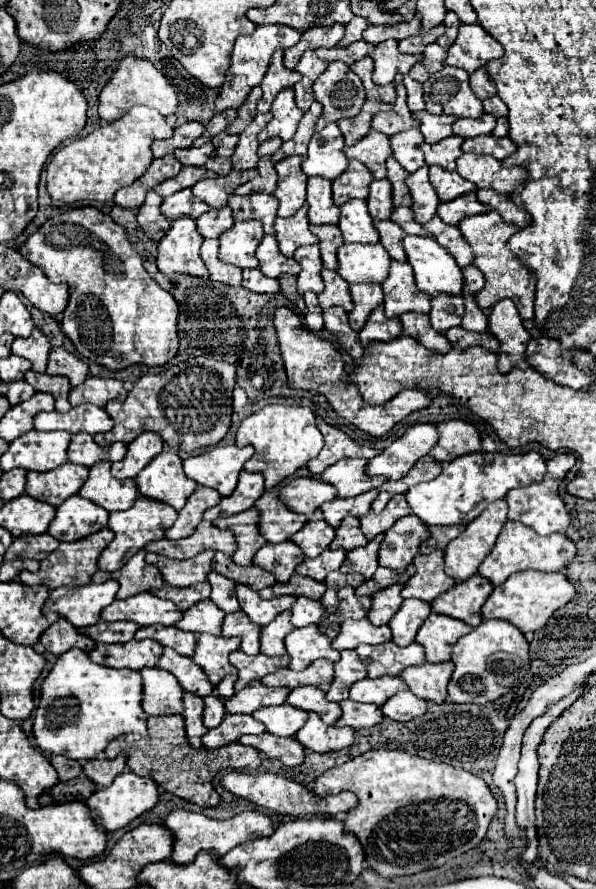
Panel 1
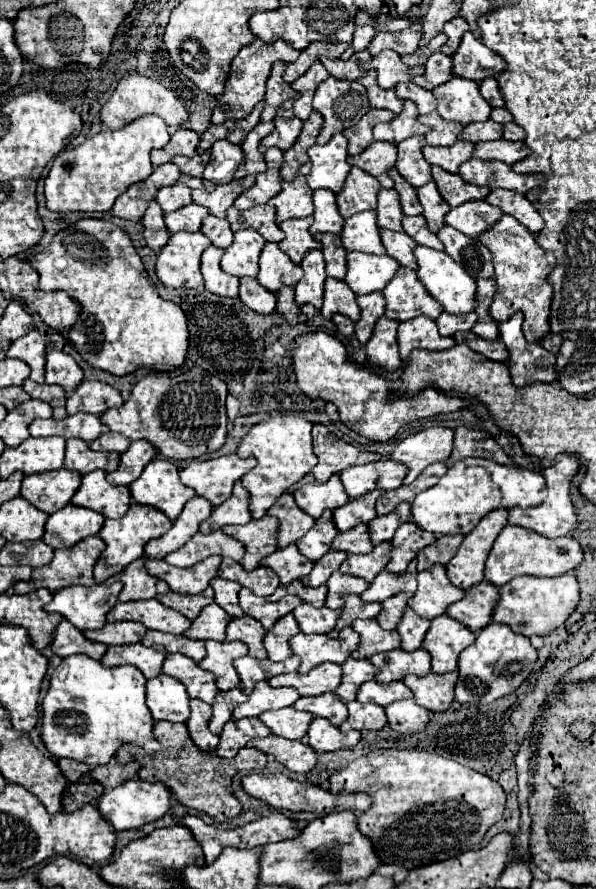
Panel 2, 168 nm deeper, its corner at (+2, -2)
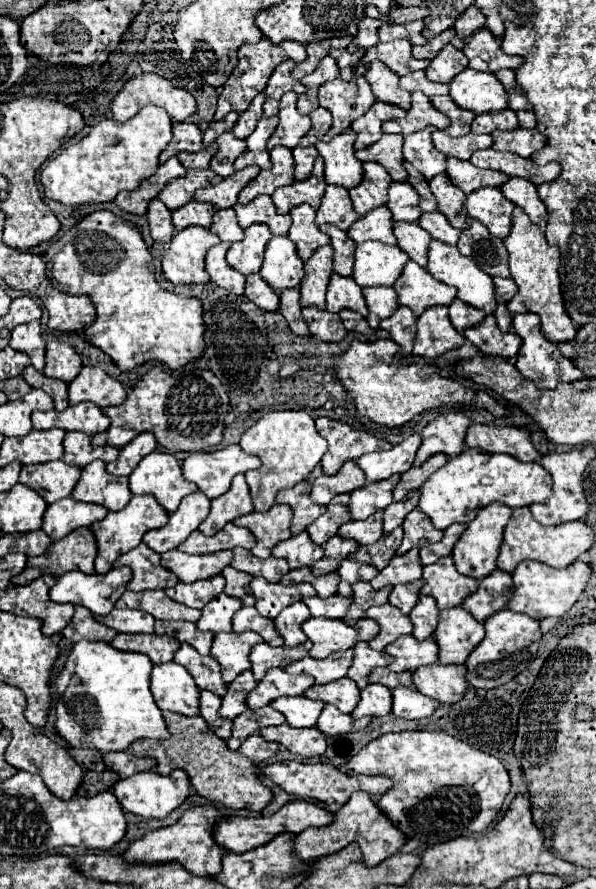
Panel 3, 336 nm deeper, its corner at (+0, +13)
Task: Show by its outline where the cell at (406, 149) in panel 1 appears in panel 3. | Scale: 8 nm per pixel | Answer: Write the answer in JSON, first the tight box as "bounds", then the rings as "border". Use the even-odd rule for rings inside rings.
{"bounds":[404,128,446,180],"border":[[[424,128],[404,138],[406,162],[410,162],[416,170],[420,170],[426,176],[426,180],[432,180],[434,176],[446,172],[446,156],[436,150],[430,138],[434,130],[436,128]]]}

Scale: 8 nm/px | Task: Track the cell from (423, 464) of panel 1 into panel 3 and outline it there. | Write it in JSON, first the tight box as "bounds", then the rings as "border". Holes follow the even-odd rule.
{"bounds":[394,454,448,502],"border":[[[434,454],[430,460],[426,460],[422,466],[418,468],[410,468],[408,472],[402,474],[402,482],[398,482],[398,488],[394,488],[394,502],[404,500],[404,496],[412,490],[412,488],[420,488],[438,468],[442,468],[448,462],[448,456],[442,454]]]}

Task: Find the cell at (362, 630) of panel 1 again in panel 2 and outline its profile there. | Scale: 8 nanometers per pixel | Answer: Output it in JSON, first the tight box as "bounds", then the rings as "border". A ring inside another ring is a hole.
{"bounds":[350,619,400,657],"border":[[[356,619],[352,623],[352,629],[360,635],[358,649],[350,653],[350,657],[370,657],[380,651],[390,651],[400,645],[398,631],[384,631],[376,619]]]}

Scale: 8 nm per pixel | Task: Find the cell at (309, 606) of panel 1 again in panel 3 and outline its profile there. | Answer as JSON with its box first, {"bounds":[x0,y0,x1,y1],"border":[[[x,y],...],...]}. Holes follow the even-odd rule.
{"bounds":[302,596,352,618],"border":[[[314,596],[314,598],[306,598],[306,600],[302,600],[308,608],[310,608],[310,612],[312,612],[312,616],[322,616],[322,618],[344,618],[346,616],[346,612],[348,612],[348,606],[352,604],[352,598],[342,598],[342,596],[330,596],[330,598],[318,598],[318,596]]]}

